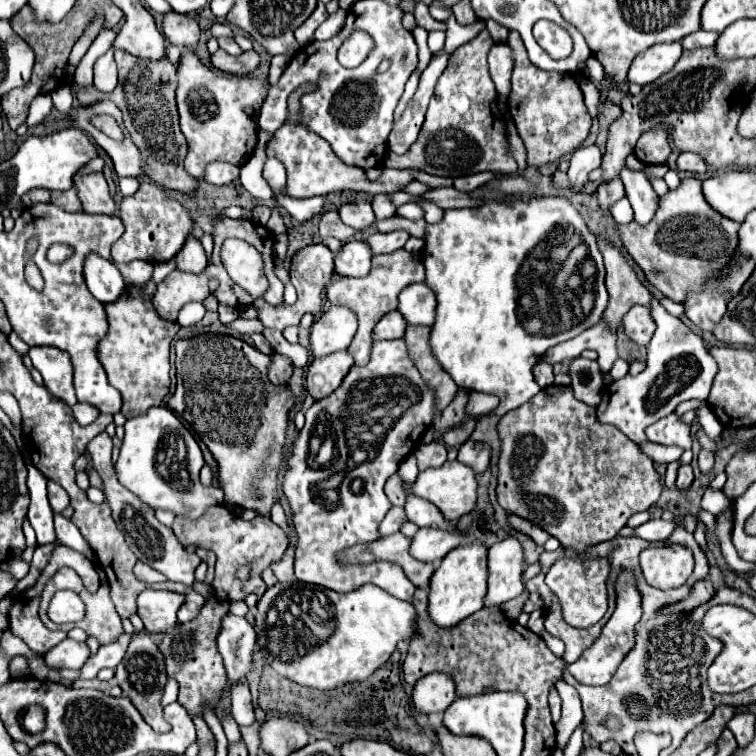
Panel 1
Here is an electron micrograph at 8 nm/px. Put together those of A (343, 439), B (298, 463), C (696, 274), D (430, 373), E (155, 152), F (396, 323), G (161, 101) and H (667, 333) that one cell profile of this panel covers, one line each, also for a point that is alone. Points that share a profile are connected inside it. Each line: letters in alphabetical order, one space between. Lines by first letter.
A B
C
D
E G
F
H

